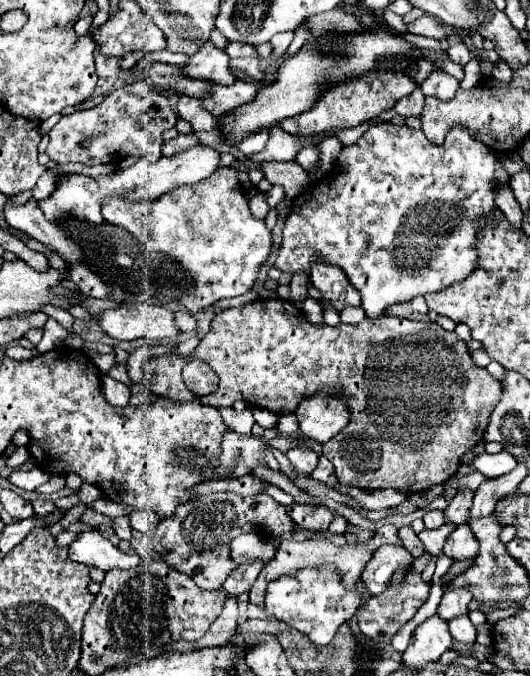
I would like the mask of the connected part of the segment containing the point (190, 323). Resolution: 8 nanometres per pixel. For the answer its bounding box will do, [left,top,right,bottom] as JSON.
[176,316,198,332]

